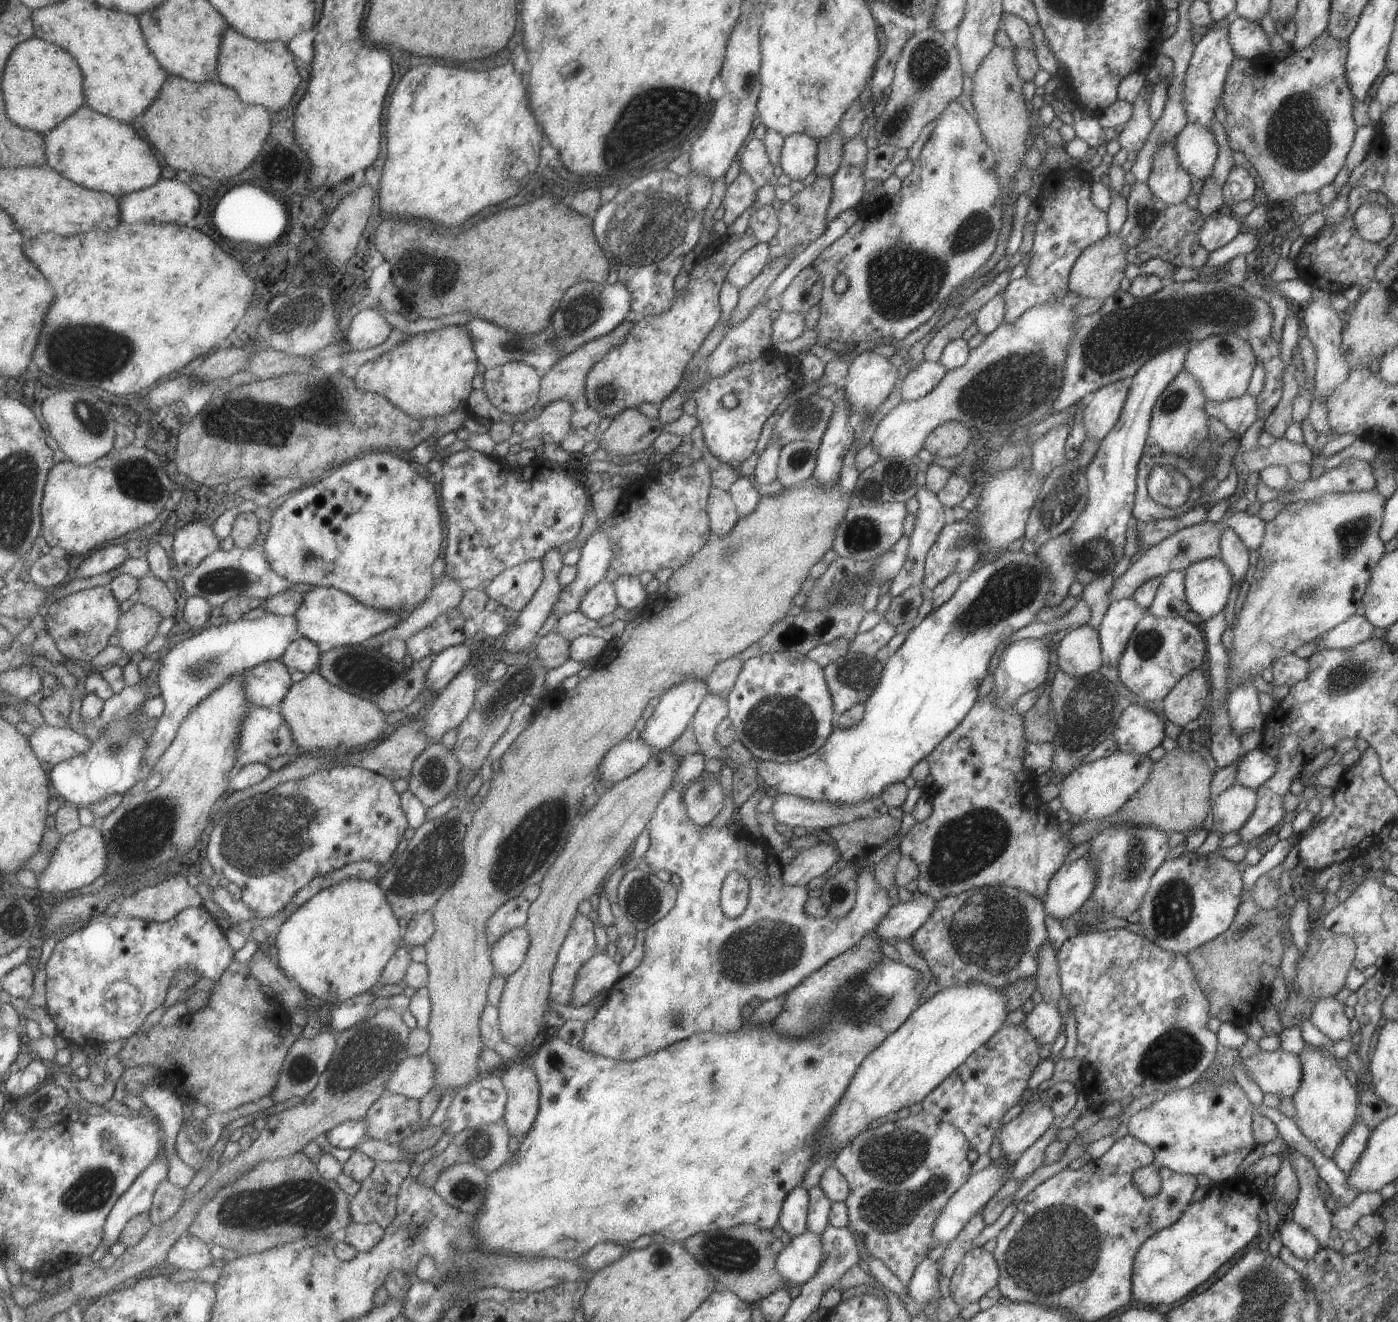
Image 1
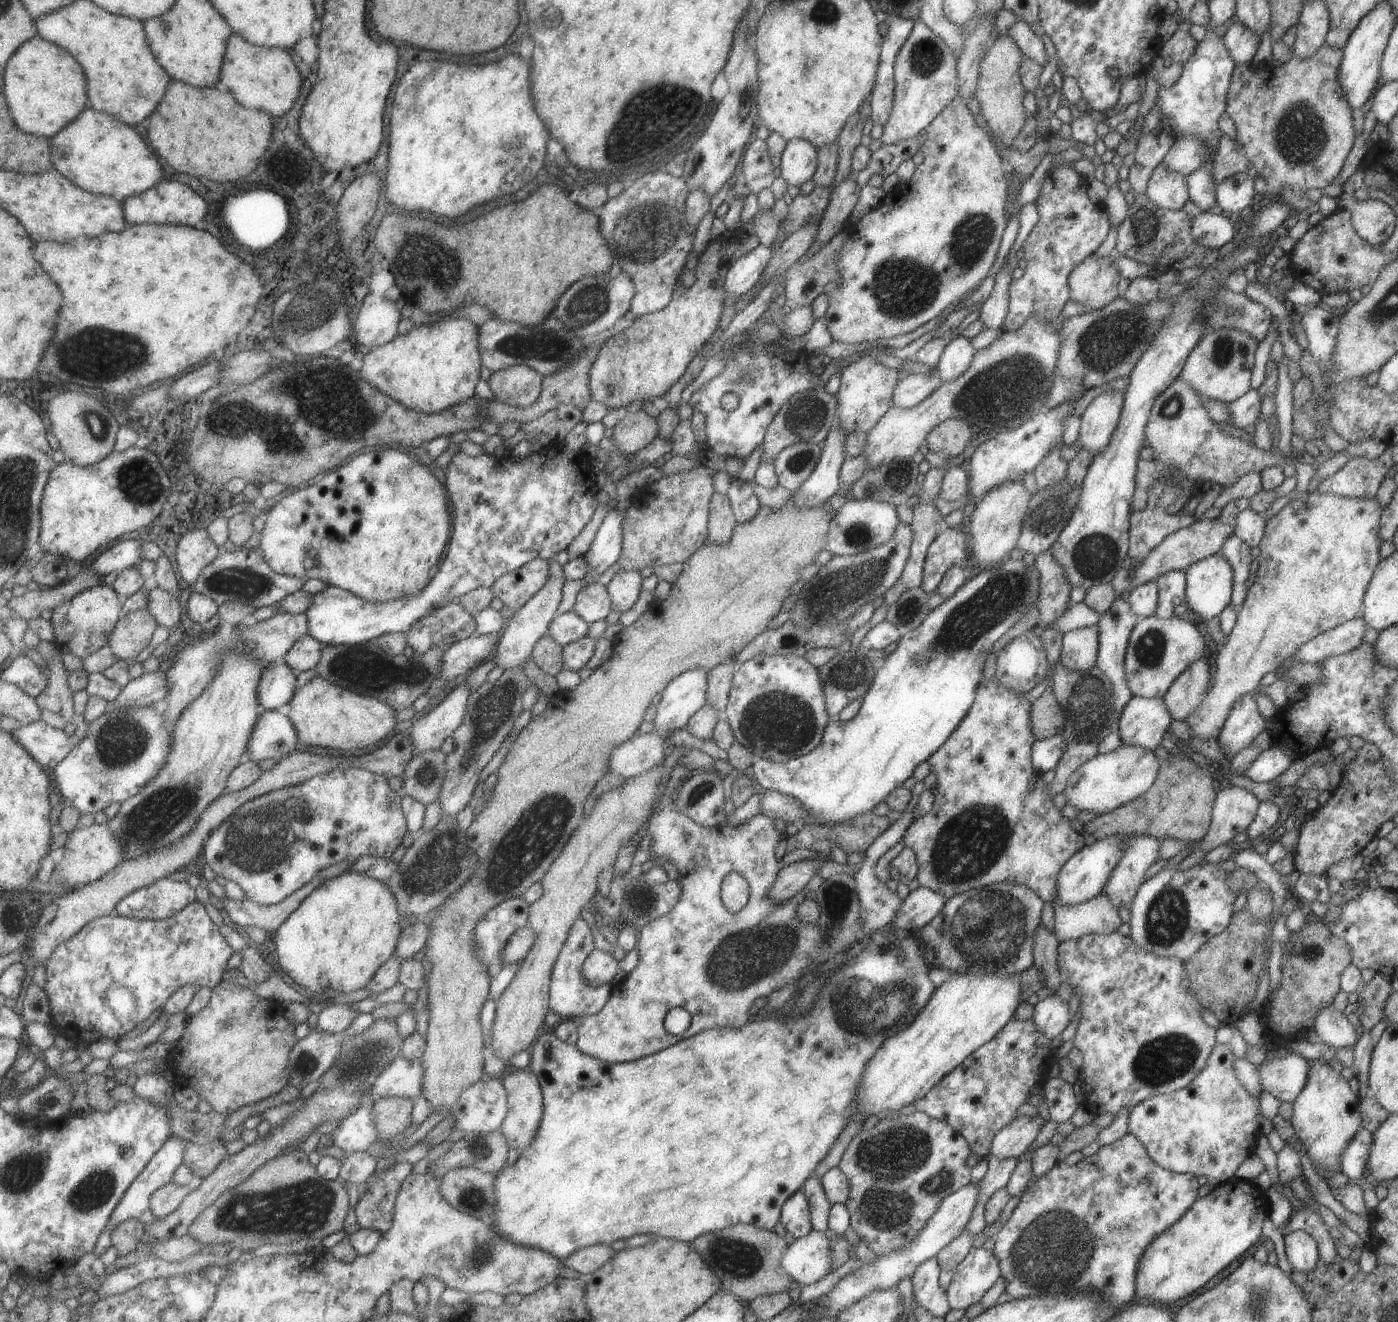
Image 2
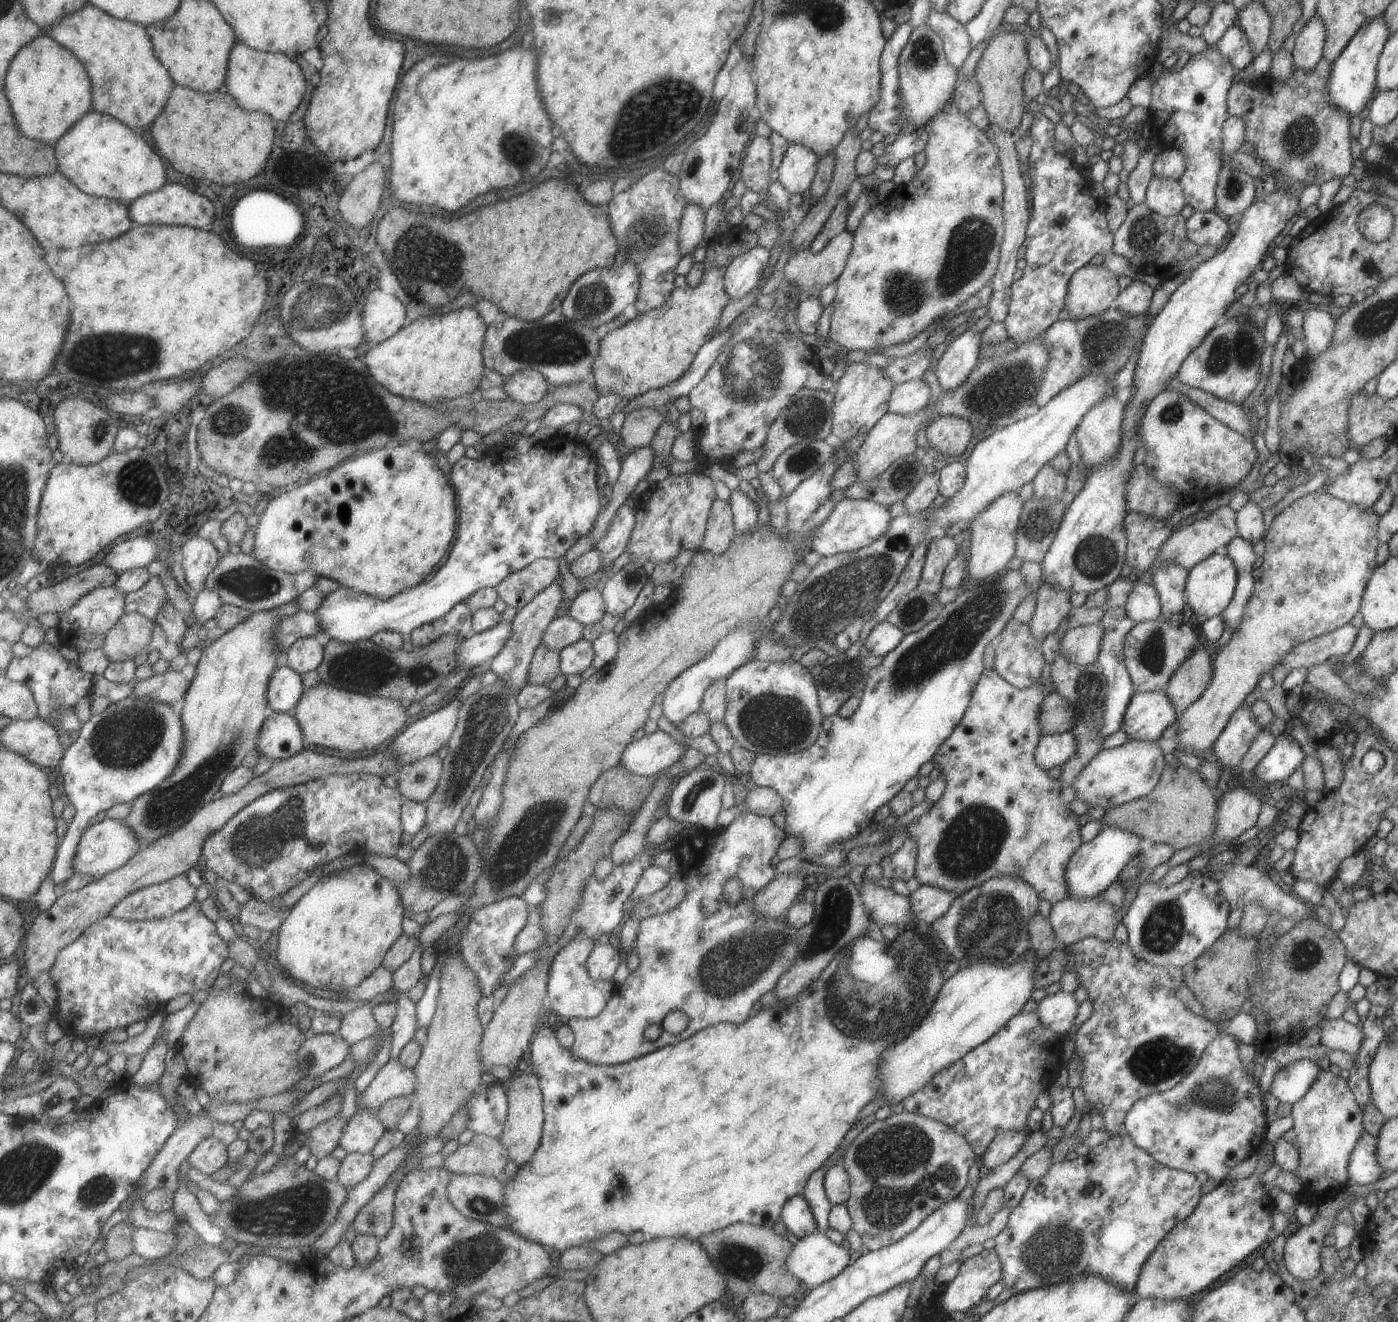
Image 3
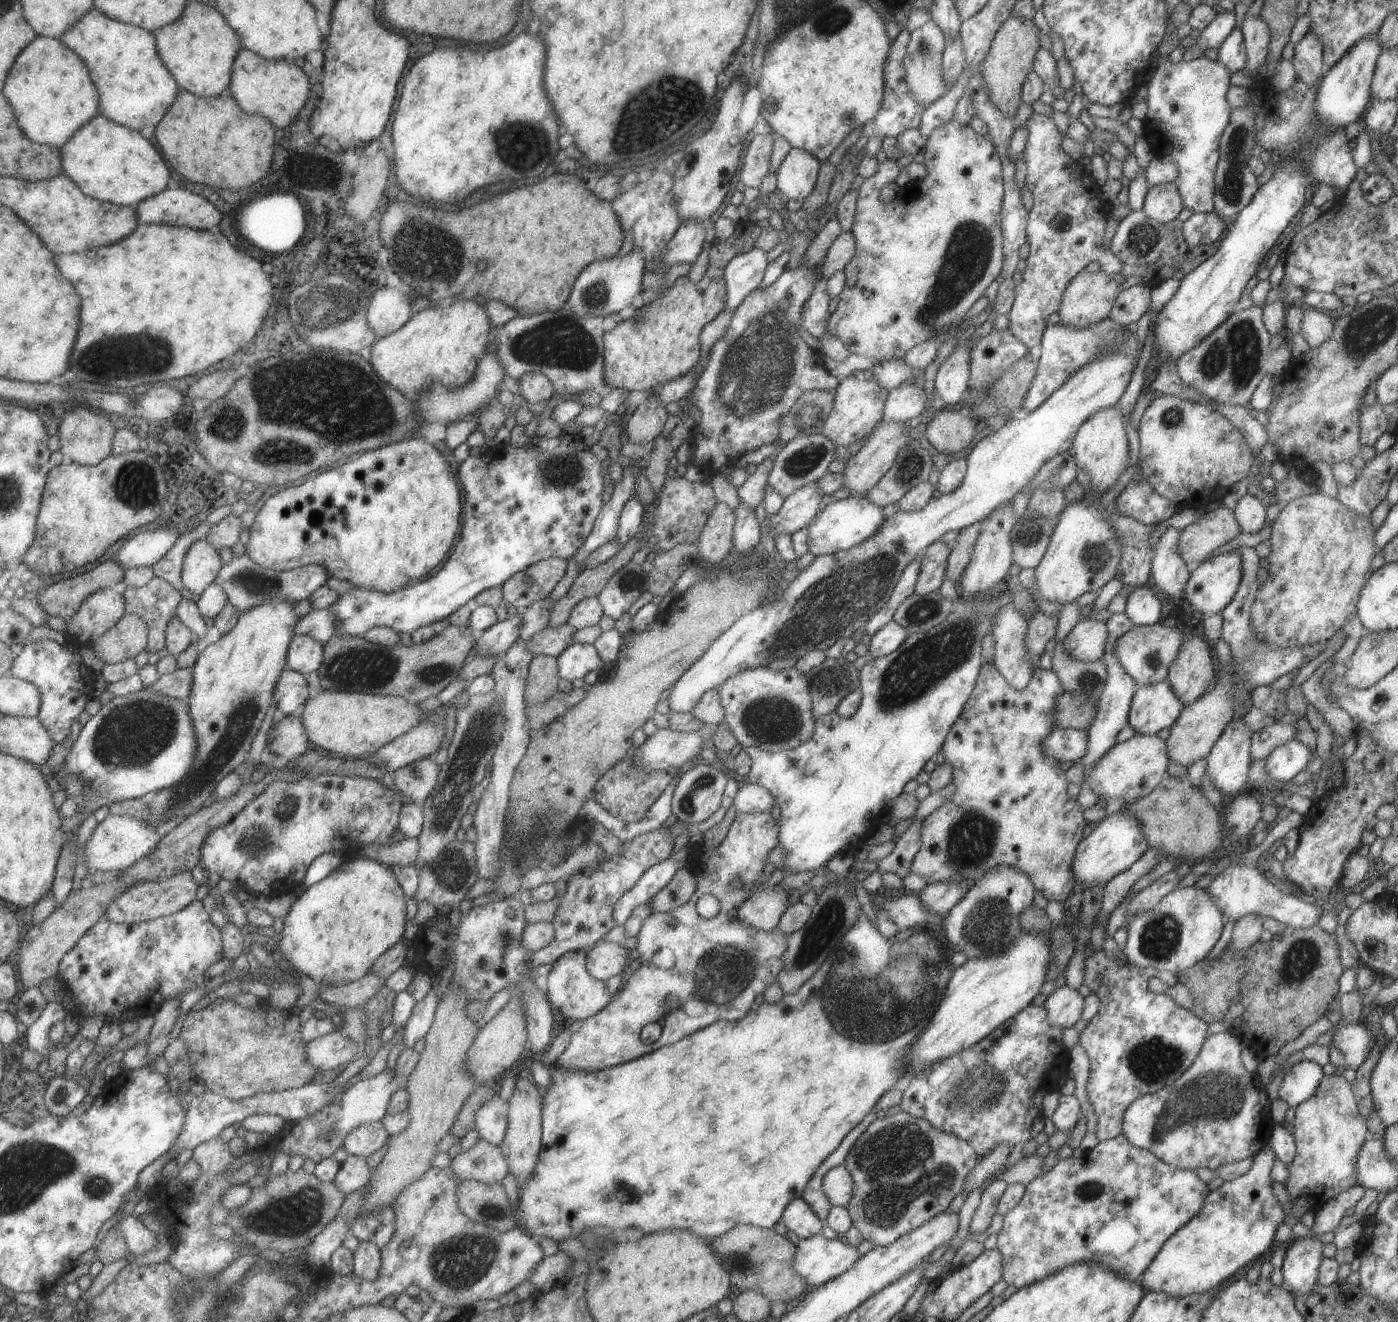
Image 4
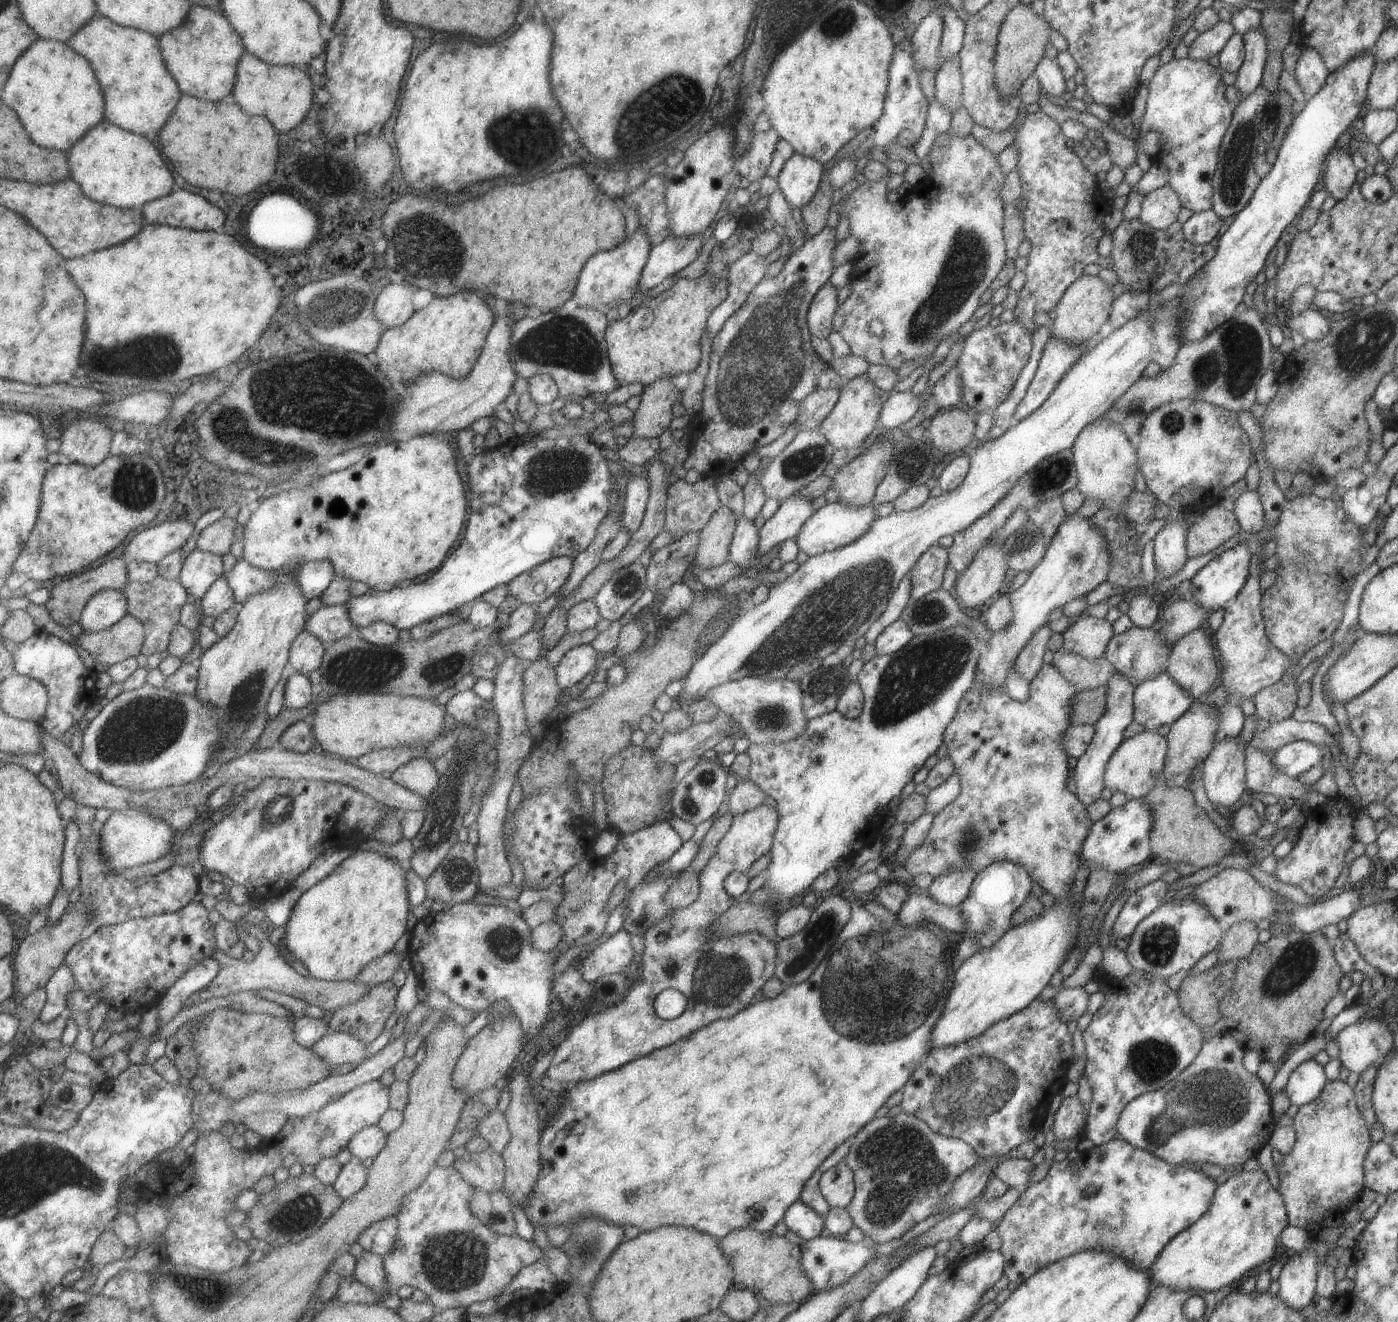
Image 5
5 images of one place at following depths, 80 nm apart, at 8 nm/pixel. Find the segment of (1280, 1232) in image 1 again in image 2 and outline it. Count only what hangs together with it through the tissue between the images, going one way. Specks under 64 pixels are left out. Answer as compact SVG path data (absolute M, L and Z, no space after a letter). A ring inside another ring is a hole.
M1294 1228L1284 1235L1284 1249L1287 1262L1297 1272L1313 1272L1315 1264L1319 1262L1315 1239L1305 1231Z

